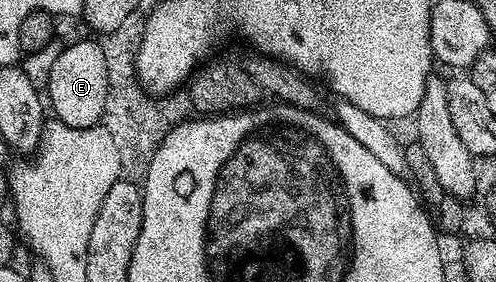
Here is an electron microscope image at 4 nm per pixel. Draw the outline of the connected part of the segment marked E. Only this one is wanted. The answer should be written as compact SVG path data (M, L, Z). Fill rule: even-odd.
M98 41L92 42L75 42L64 45L61 56L57 56L57 61L53 63L53 69L49 71L49 80L45 87L45 98L49 103L51 110L56 119L65 124L69 124L69 128L77 128L78 130L87 130L90 126L98 126L102 123L103 113L105 112L105 92L109 88L109 80L107 79L107 69L105 68L105 55L101 52Z

